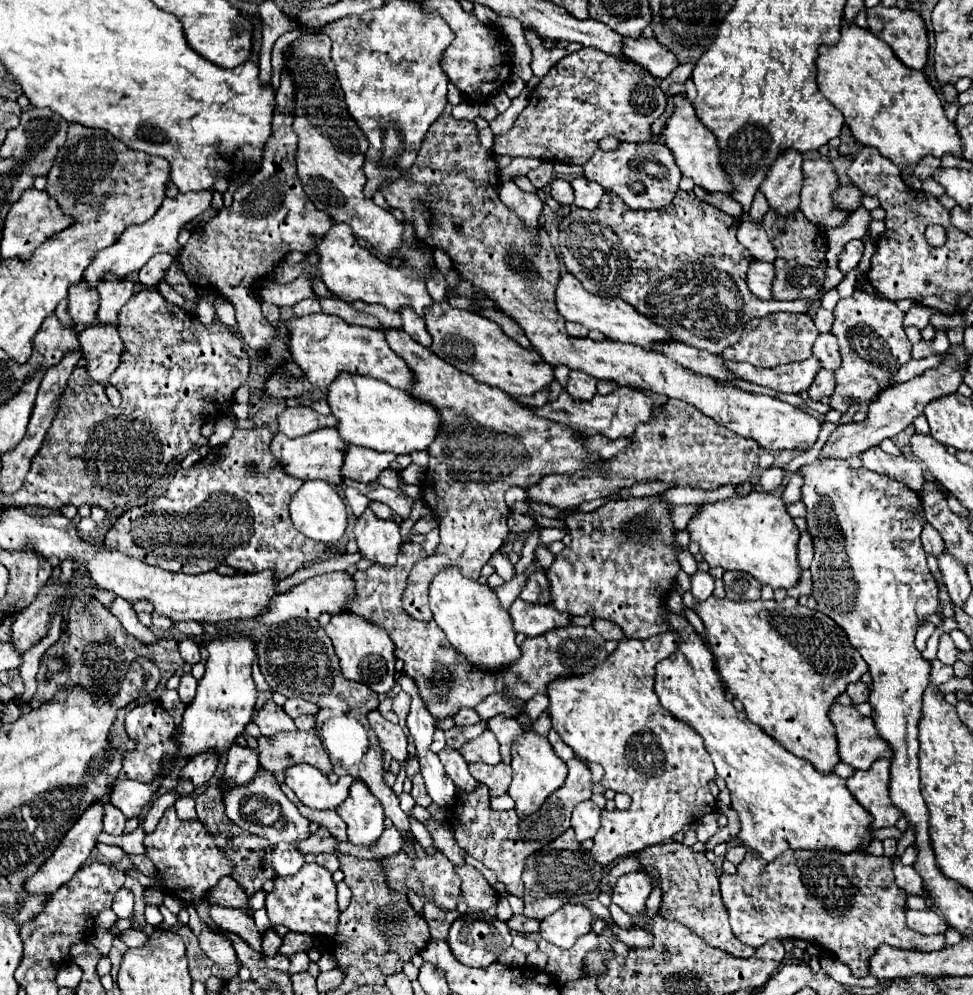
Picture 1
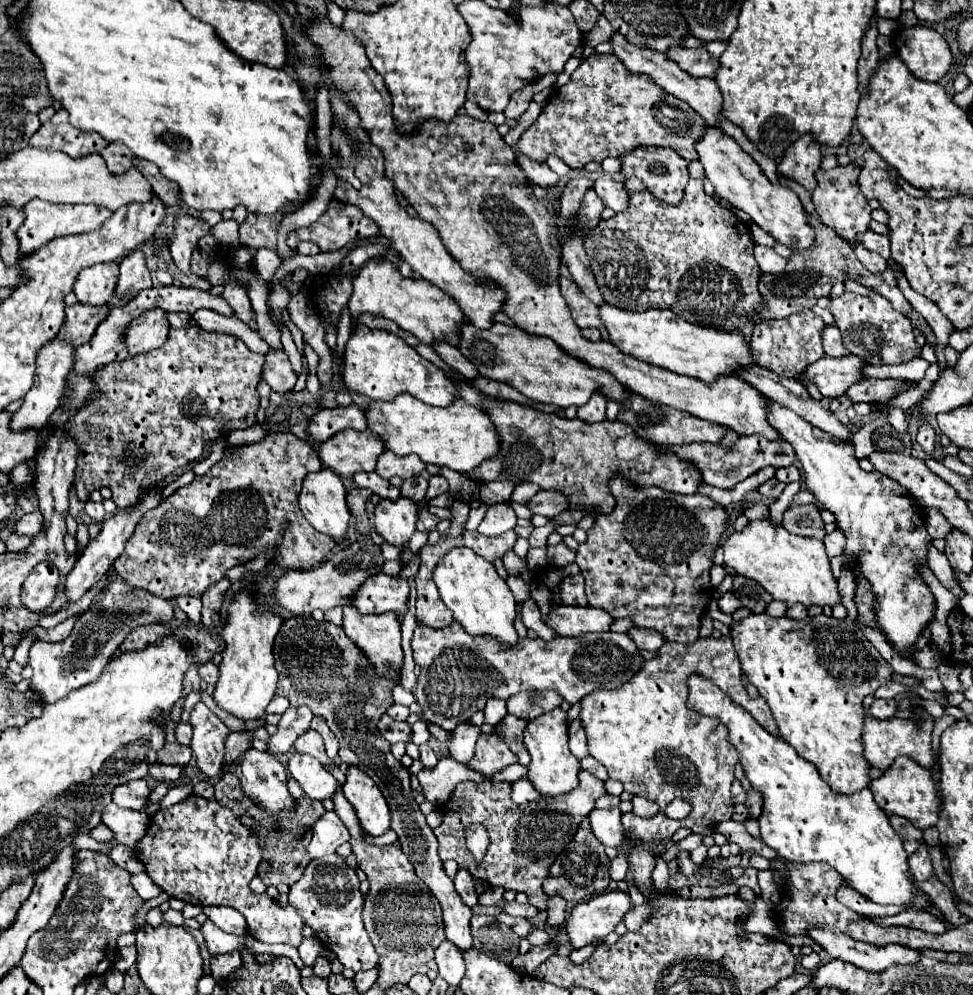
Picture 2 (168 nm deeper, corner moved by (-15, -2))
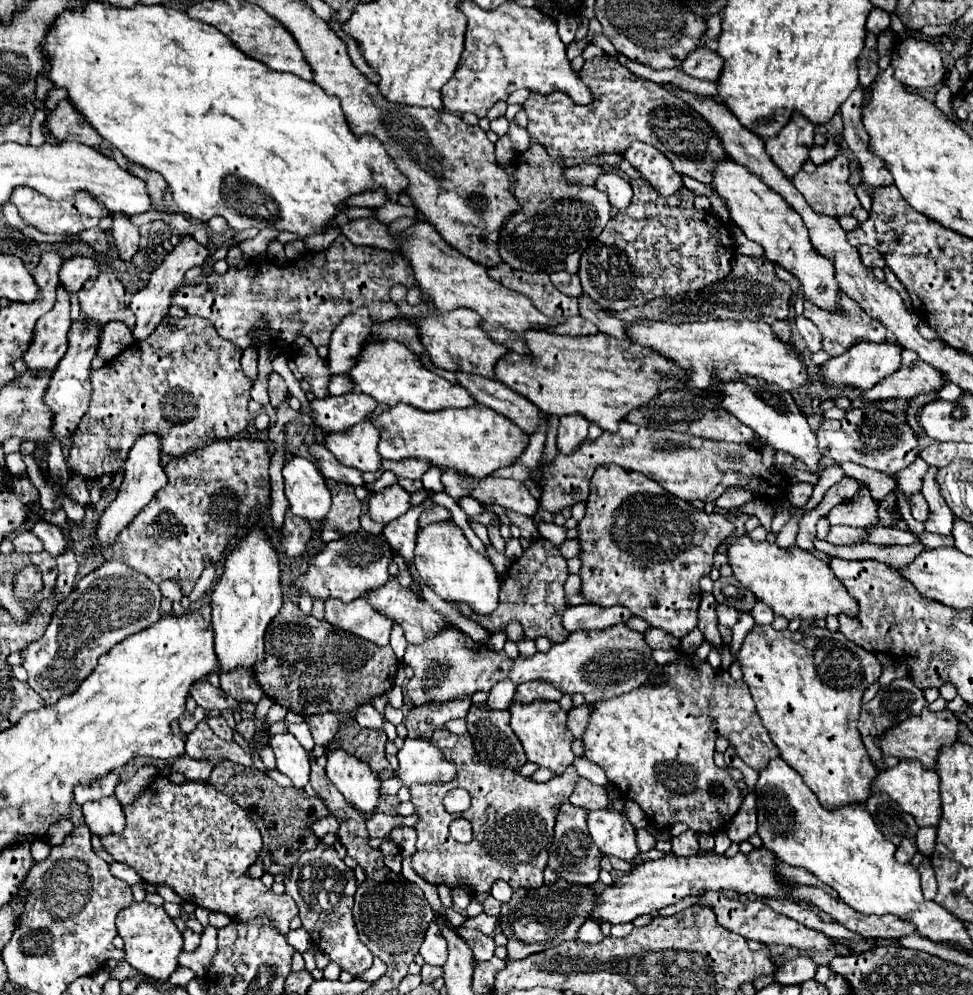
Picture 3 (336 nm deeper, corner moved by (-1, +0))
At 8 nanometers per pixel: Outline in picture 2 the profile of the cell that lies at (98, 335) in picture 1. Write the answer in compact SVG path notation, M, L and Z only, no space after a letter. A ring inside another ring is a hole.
M159 308L145 310L125 330L125 344L129 348L129 354L137 356L141 352L159 348L167 340L167 332L169 332L167 312Z

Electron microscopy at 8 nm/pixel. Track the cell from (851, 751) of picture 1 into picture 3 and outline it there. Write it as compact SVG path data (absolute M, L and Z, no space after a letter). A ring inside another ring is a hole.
M923 708L921 714L909 716L907 720L891 726L879 740L879 750L883 756L895 756L895 758L913 758L919 760L923 768L935 770L935 758L939 754L939 748L951 744L957 740L957 718L949 710L931 712L929 708Z

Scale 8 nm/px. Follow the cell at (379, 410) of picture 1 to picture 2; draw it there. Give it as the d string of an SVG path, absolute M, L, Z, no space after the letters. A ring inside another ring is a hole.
M399 394L391 402L371 404L365 414L369 420L369 430L379 434L387 450L391 450L395 456L417 454L425 464L447 466L455 472L467 474L483 460L499 454L499 434L489 414L463 400L457 400L447 408L435 408L411 398L409 394Z

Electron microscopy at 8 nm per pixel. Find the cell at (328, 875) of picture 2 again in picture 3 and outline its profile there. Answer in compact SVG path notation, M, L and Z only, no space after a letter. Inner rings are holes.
M319 842L317 848L303 852L293 870L285 874L285 892L295 900L303 928L311 934L321 952L325 952L335 964L339 964L345 972L353 976L367 970L373 962L369 948L359 940L355 930L351 914L355 890L357 884L353 870L345 866L333 846L327 846L323 842Z

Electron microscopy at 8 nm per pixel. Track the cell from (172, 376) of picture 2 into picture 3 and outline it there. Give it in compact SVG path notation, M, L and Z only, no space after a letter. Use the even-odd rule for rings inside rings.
M165 316L157 330L143 340L141 344L131 346L131 362L129 356L115 358L107 362L103 368L91 372L93 382L93 396L89 410L81 418L77 432L73 432L73 444L69 448L67 464L73 474L81 478L101 478L113 476L121 472L125 456L129 448L143 436L143 434L157 434L161 442L161 452L179 458L189 454L195 448L211 444L213 440L233 438L235 434L243 432L249 424L249 390L251 380L241 370L241 350L225 338L221 338L209 320L189 316L183 320Z

